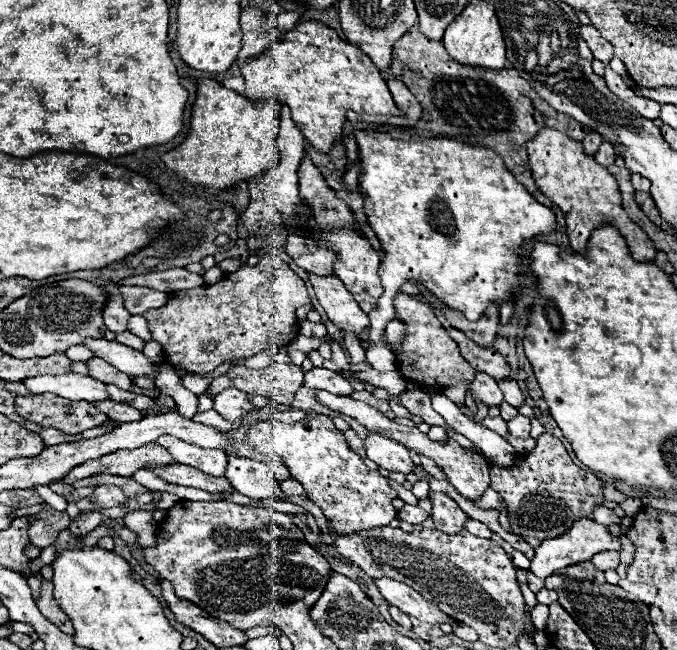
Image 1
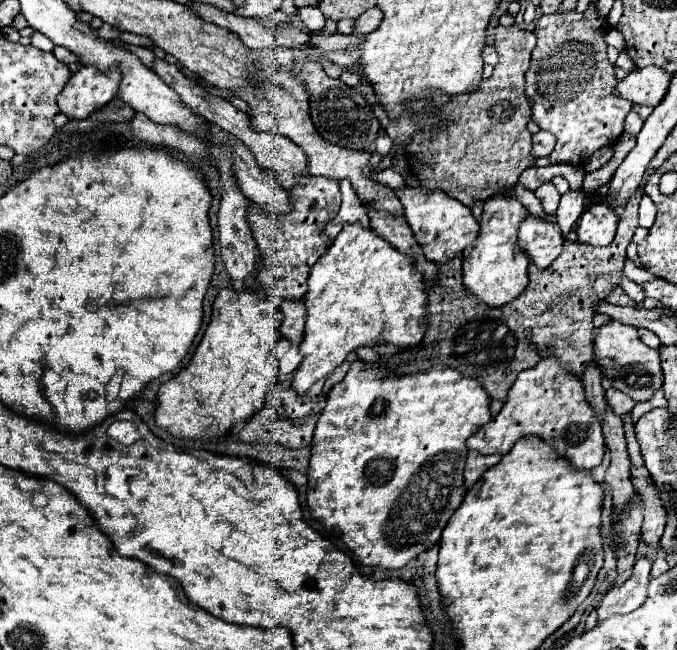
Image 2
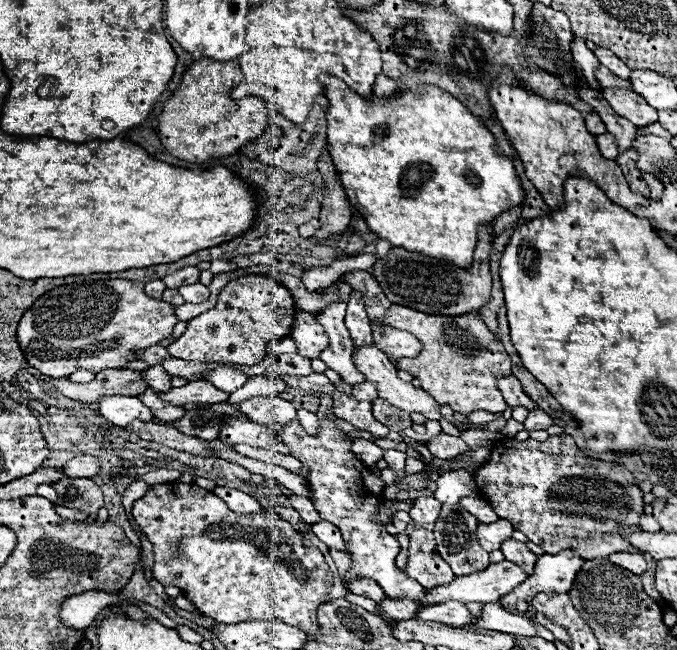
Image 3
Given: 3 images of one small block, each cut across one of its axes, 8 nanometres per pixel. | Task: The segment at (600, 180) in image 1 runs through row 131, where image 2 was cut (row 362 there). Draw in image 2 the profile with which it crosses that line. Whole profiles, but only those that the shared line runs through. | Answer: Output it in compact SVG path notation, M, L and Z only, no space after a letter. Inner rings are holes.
M546 358L538 362L538 366L520 372L508 390L508 398L498 416L472 434L466 446L468 450L476 450L480 454L504 456L522 436L530 434L540 436L576 470L592 470L600 466L604 458L606 446L602 428L584 398L584 386L570 372L564 372L564 368L560 368L558 360L554 358Z

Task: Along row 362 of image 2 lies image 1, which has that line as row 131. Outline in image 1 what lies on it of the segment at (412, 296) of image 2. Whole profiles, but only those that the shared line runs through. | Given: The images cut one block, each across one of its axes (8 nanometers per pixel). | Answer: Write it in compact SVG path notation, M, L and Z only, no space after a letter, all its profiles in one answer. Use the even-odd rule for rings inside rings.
M310 20L296 24L278 44L244 62L240 72L246 86L244 96L248 100L268 100L276 96L292 110L292 120L320 152L328 152L332 142L342 138L346 110L372 116L402 116L374 62L358 46L340 40L338 34L322 22Z

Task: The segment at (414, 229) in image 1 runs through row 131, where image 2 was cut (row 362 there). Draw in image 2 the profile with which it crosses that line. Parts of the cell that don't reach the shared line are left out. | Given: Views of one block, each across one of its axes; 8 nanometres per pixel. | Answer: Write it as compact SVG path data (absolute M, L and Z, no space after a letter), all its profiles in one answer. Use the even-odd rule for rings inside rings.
M356 360L348 374L344 376L342 382L338 382L330 394L328 394L328 404L324 408L324 412L318 418L316 430L314 430L314 438L312 438L312 456L310 456L310 466L308 466L308 508L310 514L320 520L324 524L324 528L338 538L340 542L344 542L354 556L358 558L358 564L362 566L370 566L370 568L382 568L382 570L396 570L406 566L412 558L416 558L418 554L426 552L428 548L432 548L434 544L438 544L442 530L446 526L446 522L450 520L450 516L456 512L456 508L462 504L466 488L462 488L462 472L464 472L464 462L466 462L466 440L484 424L488 424L490 410L488 410L490 398L488 394L480 388L480 384L472 378L460 376L460 372L450 370L450 368L432 368L426 372L418 372L418 374L408 374L408 376L394 376L392 372L382 374L382 366L376 362L362 362Z

